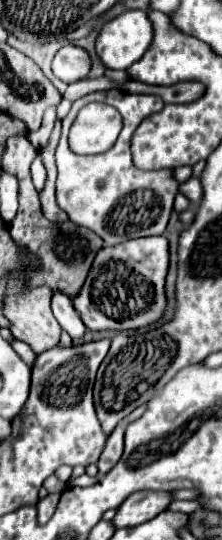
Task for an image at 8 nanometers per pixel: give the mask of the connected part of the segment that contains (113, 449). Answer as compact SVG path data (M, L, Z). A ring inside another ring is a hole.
M117 425L113 429L113 433L107 437L107 443L105 443L105 449L97 461L97 467L99 467L99 477L105 477L105 473L109 469L113 469L113 465L119 461L121 453L123 453L123 431L125 427L123 425Z

